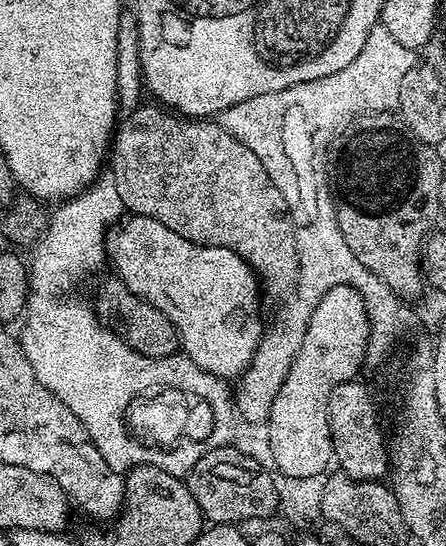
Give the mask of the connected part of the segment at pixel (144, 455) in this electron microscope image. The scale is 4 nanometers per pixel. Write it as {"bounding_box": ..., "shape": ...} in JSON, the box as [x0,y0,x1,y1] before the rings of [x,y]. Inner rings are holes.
{"bounding_box":[19,176,235,479],"shape":[[[101,176],[93,185],[81,191],[76,198],[62,201],[57,211],[53,210],[48,215],[48,226],[41,238],[32,247],[33,262],[28,263],[29,274],[29,297],[27,313],[24,315],[25,327],[19,330],[19,341],[27,360],[31,360],[31,368],[35,368],[35,376],[52,394],[75,416],[79,416],[79,424],[87,428],[89,441],[99,448],[103,460],[114,472],[128,472],[134,466],[154,466],[163,472],[173,474],[176,478],[184,479],[199,464],[199,460],[208,450],[214,450],[220,446],[230,445],[233,439],[233,418],[235,422],[235,398],[231,393],[228,381],[211,372],[203,372],[195,360],[185,357],[184,353],[178,352],[166,358],[148,358],[126,344],[114,330],[109,329],[100,318],[97,317],[96,309],[89,306],[81,298],[72,298],[69,293],[73,286],[77,286],[88,274],[93,274],[101,265],[107,262],[107,231],[114,224],[122,221],[126,213],[123,200],[119,197],[112,177]],[[155,380],[161,380],[164,384],[172,384],[181,388],[189,386],[193,394],[198,394],[203,401],[209,402],[213,409],[213,431],[206,436],[205,442],[187,442],[172,445],[168,448],[149,446],[141,442],[130,433],[127,425],[129,408],[141,393],[141,386],[152,387]]]}

